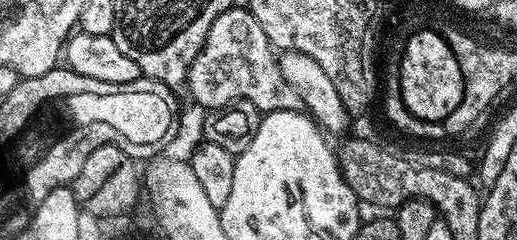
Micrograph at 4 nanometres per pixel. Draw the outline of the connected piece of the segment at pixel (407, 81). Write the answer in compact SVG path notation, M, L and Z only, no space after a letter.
M423 27L405 42L400 59L400 83L402 99L418 119L443 123L450 111L462 103L464 80L458 59L454 59L454 51L450 51L446 39L435 28Z

